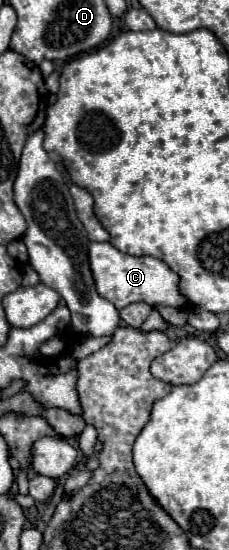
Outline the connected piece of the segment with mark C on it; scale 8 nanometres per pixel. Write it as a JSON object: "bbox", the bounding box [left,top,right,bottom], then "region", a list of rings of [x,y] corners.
{"bbox":[90,243,190,311],"region":[[[90,243],[90,267],[96,281],[98,293],[114,303],[116,309],[124,309],[126,305],[144,301],[152,307],[174,307],[188,311],[190,301],[180,291],[180,275],[172,271],[164,261],[156,257],[134,257],[128,253],[118,251],[112,243]]]}

